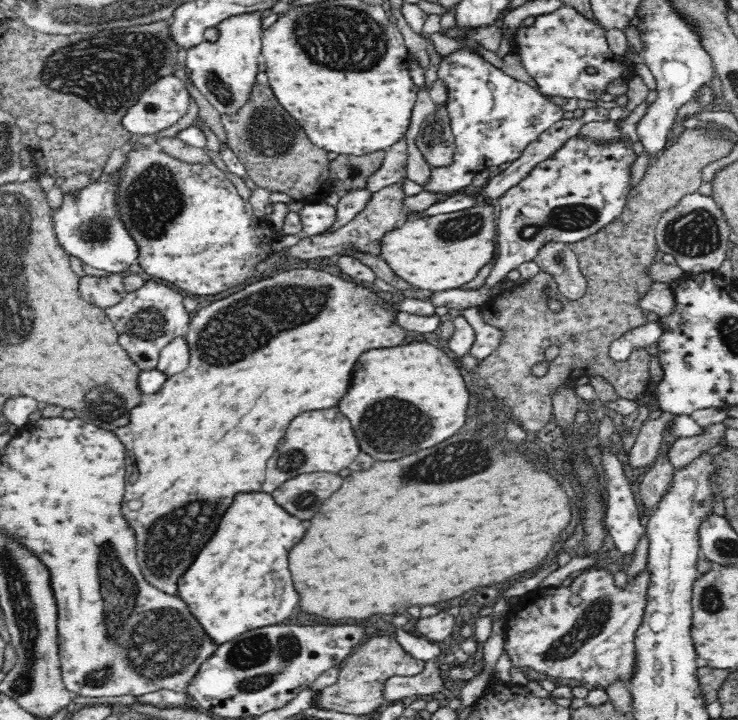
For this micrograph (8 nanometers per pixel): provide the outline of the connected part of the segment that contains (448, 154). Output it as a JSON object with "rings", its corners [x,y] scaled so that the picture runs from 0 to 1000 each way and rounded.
{"rings":[[[606,142],[589,147],[591,153],[570,171],[564,192],[566,207],[583,232],[610,228],[617,211],[617,186]]]}

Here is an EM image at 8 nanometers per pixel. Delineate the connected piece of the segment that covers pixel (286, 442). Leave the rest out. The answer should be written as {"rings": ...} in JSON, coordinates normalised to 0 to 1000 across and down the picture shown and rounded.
{"rings":[[[444,567],[439,572],[415,572],[412,578],[404,578],[401,583],[396,583],[393,600],[379,614],[374,633],[369,633],[369,639],[363,638],[363,656],[355,683],[367,686],[388,667],[411,658],[458,658],[488,631],[488,617],[482,608],[485,607],[481,604],[477,586],[458,567]]]}

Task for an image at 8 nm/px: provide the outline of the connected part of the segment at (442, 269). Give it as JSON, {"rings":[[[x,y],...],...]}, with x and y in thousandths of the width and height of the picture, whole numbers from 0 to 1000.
{"rings":[[[664,285],[645,286],[634,294],[560,303],[519,331],[519,360],[566,401],[587,407],[623,401],[672,361],[672,307],[672,292]]]}

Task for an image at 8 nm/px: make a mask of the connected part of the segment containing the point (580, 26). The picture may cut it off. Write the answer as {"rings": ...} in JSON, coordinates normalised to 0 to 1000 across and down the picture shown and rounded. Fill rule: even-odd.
{"rings":[[[772,7],[748,17],[728,22],[720,38],[707,39],[701,47],[696,58],[696,69],[703,74],[706,86],[714,100],[724,108],[730,118],[730,125],[740,133],[760,133],[764,136],[782,136],[782,139],[802,139],[802,142],[816,136],[824,128],[824,119],[832,117],[837,108],[851,117],[854,108],[862,106],[862,93],[851,79],[829,72],[824,53],[822,40],[817,33],[802,25],[794,25],[791,19],[780,15]]]}

